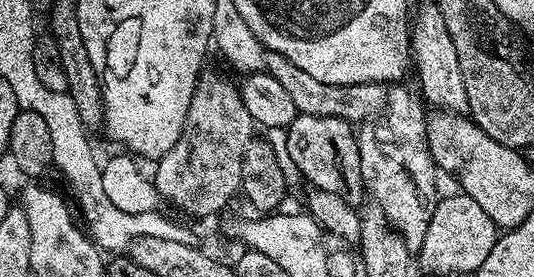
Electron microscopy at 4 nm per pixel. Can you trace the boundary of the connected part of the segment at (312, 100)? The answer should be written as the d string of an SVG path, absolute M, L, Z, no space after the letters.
M267 51L266 71L277 81L288 93L292 105L300 115L311 115L312 117L340 117L351 125L361 125L368 117L379 115L386 107L386 92L388 90L385 82L379 83L357 83L356 85L328 85L319 81L304 69L292 65L280 53Z

